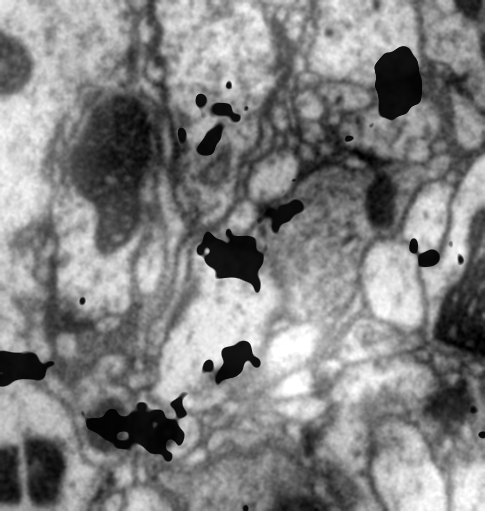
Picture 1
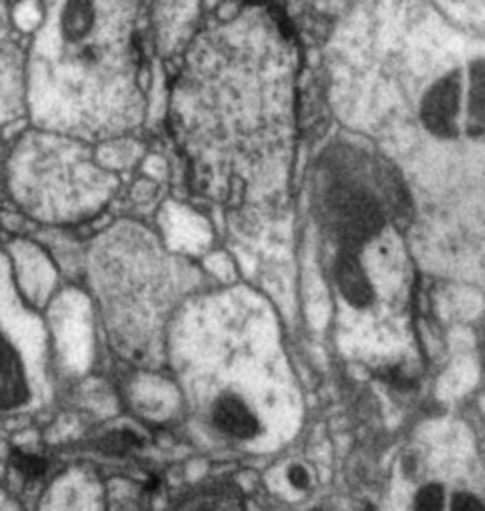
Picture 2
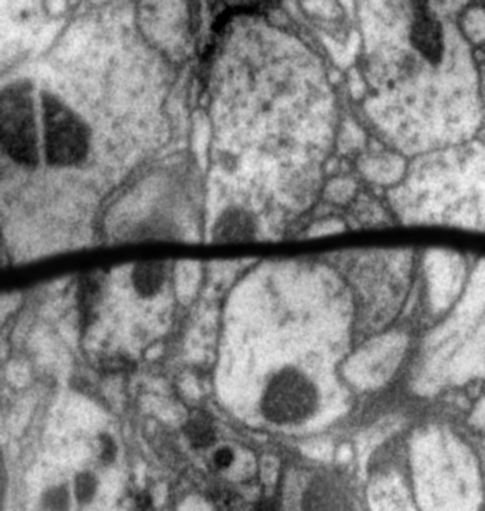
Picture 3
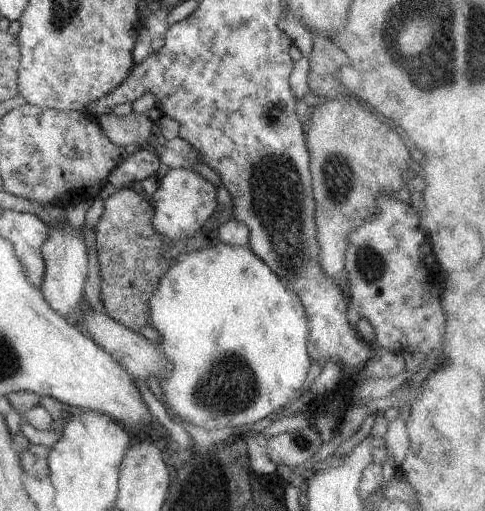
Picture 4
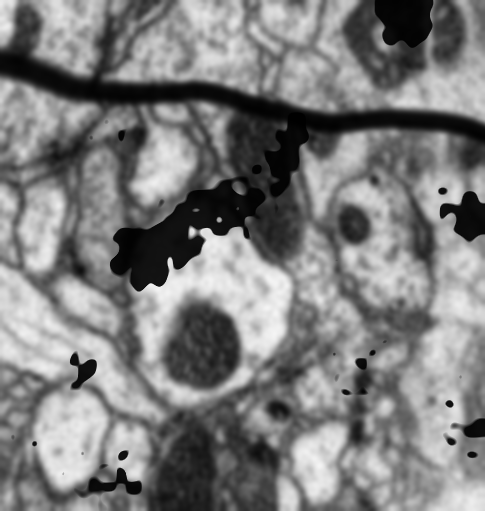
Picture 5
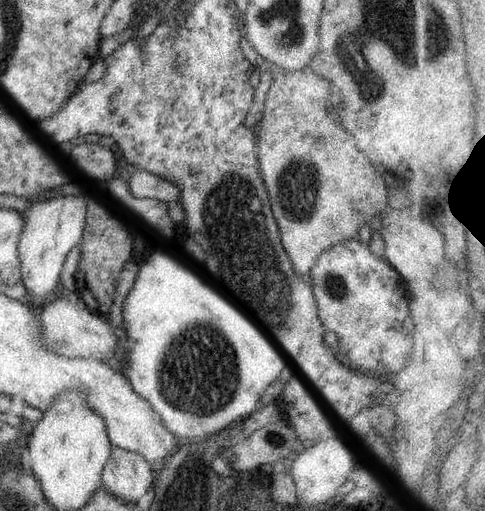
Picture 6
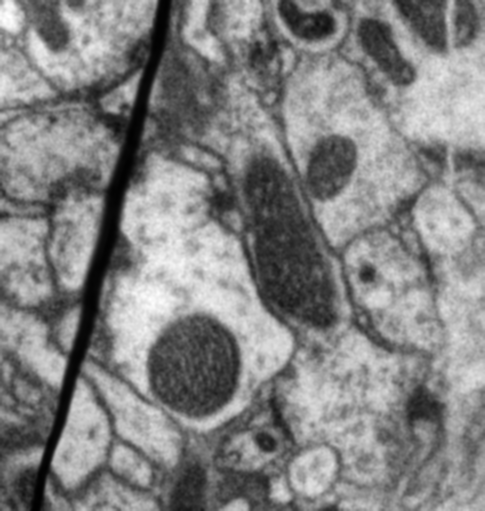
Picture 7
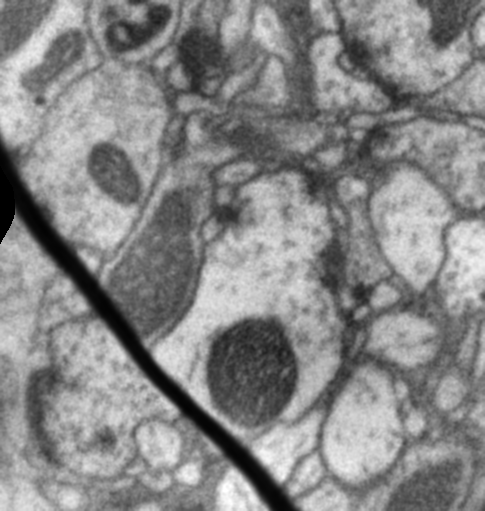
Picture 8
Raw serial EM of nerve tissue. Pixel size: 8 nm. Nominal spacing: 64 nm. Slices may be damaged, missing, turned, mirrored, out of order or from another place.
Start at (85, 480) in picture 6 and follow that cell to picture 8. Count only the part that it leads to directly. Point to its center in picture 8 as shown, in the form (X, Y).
(364, 434)

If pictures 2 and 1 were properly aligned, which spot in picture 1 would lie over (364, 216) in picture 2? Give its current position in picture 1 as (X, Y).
(94, 168)

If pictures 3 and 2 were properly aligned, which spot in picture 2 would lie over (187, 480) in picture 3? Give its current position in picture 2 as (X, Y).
(331, 497)

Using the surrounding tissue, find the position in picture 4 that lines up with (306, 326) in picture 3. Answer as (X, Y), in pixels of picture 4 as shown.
(213, 322)

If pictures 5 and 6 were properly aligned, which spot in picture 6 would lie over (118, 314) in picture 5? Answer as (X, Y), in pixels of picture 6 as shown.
(123, 343)

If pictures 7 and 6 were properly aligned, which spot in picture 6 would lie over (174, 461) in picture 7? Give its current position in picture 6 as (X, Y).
(168, 464)

